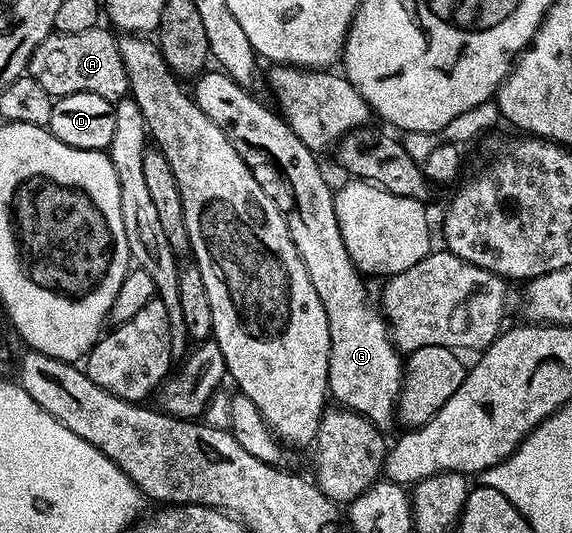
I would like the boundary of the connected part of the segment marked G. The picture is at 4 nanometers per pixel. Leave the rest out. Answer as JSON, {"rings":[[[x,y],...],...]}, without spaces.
{"rings":[[[204,71],[194,78],[193,96],[197,107],[225,131],[225,139],[233,143],[233,151],[241,155],[245,167],[261,183],[261,191],[277,203],[277,211],[285,219],[289,227],[289,235],[301,255],[301,263],[305,263],[305,271],[309,271],[309,283],[317,290],[317,299],[321,299],[321,307],[325,307],[325,315],[329,319],[329,375],[327,376],[328,392],[342,408],[368,417],[380,429],[394,424],[399,393],[403,387],[405,361],[395,343],[391,339],[391,331],[387,318],[383,316],[380,306],[371,302],[367,294],[364,274],[353,263],[349,251],[345,247],[345,239],[341,239],[341,227],[337,223],[335,210],[335,194],[332,186],[327,186],[323,173],[319,170],[320,158],[311,152],[297,135],[293,135],[291,126],[270,104],[262,105],[244,86],[238,85],[231,76],[222,71]]]}

